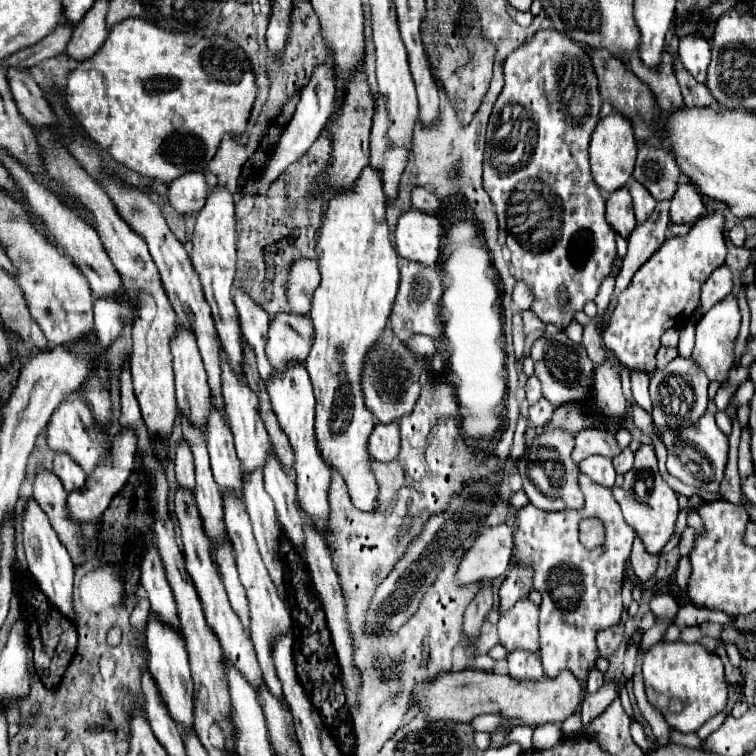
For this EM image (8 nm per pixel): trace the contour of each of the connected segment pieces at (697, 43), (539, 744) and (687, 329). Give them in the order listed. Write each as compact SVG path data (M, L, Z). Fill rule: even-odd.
M692 31L680 39L680 59L682 65L696 77L696 81L706 81L706 69L710 63L710 43L700 31Z
M542 725L534 729L534 749L552 749L562 739L562 729L558 725Z
M688 323L680 329L680 343L678 343L678 355L682 357L690 357L694 347L694 323Z

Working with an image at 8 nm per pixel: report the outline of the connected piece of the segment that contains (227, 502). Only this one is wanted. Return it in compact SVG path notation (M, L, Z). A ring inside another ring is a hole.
M224 491L222 499L224 499L226 531L230 535L230 541L234 543L238 575L240 575L240 581L242 581L242 585L246 589L248 603L250 603L250 619L252 619L250 635L252 635L252 645L256 649L256 657L258 657L258 663L260 663L260 669L262 669L266 685L270 687L270 691L274 695L282 697L282 687L280 687L280 681L276 677L276 671L274 671L274 665L272 665L272 659L270 659L270 647L272 647L272 643L274 643L274 639L278 635L284 635L286 631L290 631L290 627L292 627L290 611L286 607L286 601L278 595L278 589L274 587L274 581L270 579L270 575L268 575L268 571L266 571L266 567L262 563L262 557L260 557L260 551L258 551L256 539L252 535L250 519L248 519L248 513L246 513L242 497L238 493L234 493L234 491Z

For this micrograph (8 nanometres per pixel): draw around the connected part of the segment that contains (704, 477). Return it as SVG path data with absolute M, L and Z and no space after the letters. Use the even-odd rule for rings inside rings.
M706 413L694 427L684 431L660 431L668 447L668 471L682 483L702 489L706 493L718 493L720 481L728 463L728 437L718 429L714 415Z

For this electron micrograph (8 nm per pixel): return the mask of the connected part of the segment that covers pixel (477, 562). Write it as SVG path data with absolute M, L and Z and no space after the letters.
M502 525L486 527L476 537L474 545L464 553L458 565L458 583L476 583L480 579L496 579L504 575L512 553L512 531Z

